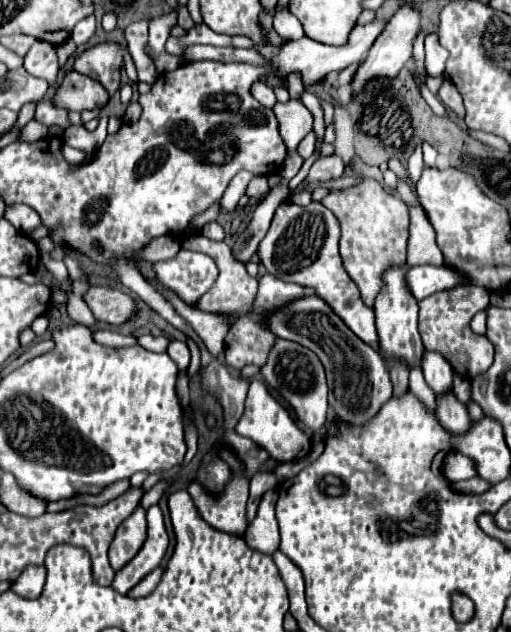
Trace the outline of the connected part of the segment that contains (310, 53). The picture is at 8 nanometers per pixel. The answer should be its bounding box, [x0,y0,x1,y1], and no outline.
[270,21,386,85]

